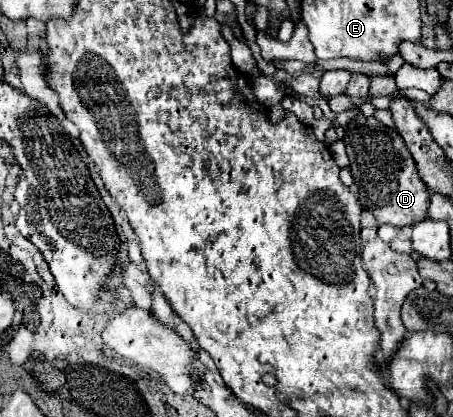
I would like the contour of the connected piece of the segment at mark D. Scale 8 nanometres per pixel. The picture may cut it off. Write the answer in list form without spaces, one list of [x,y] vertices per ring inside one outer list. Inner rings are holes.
[[[358,114],[358,118],[348,122],[344,142],[346,154],[352,162],[350,170],[354,176],[354,184],[358,186],[358,200],[364,210],[374,214],[378,226],[392,224],[396,228],[402,228],[414,226],[428,218],[428,186],[420,180],[416,164],[402,136],[394,128],[380,124],[376,118]]]

